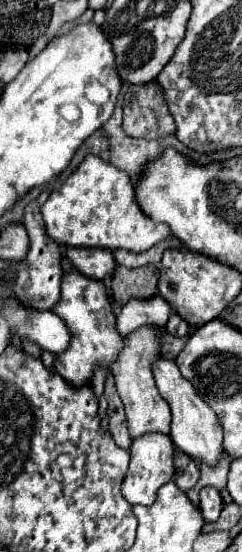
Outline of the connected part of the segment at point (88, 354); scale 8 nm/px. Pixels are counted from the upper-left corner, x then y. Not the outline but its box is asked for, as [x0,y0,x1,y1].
[53,271,123,387]

